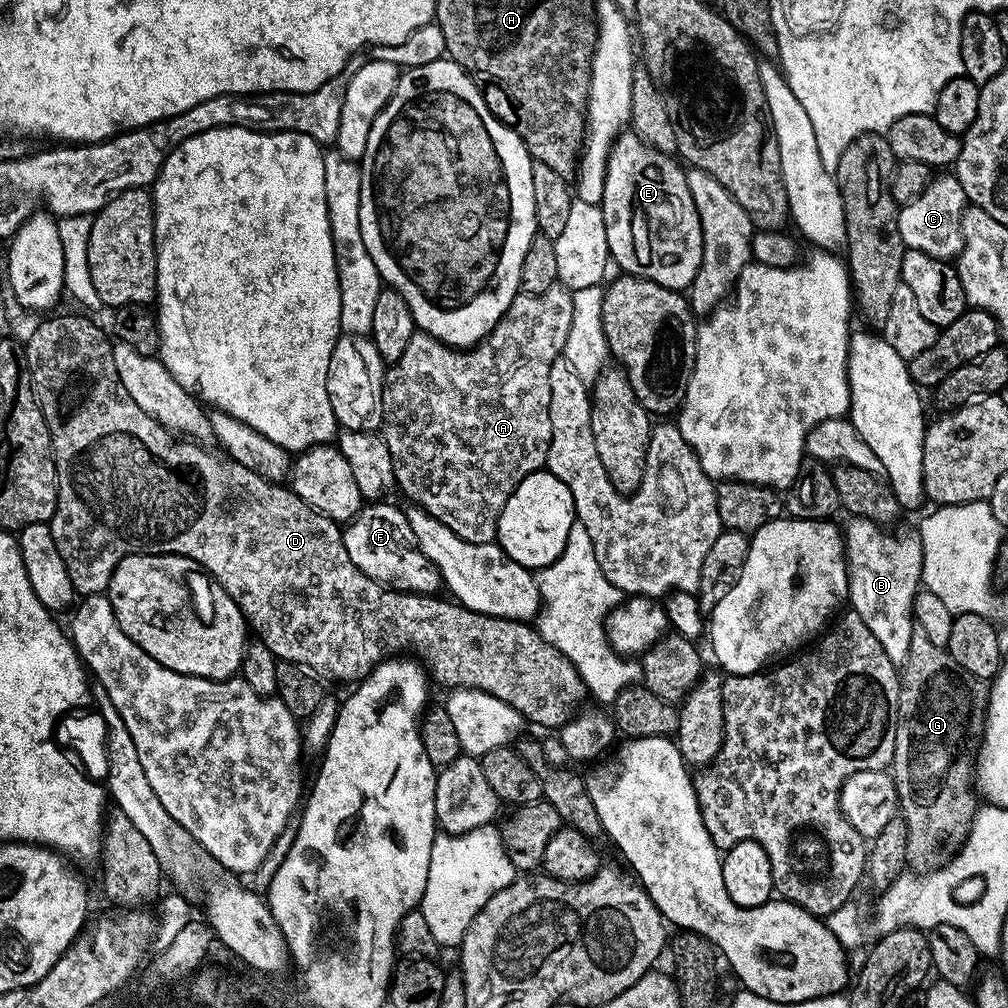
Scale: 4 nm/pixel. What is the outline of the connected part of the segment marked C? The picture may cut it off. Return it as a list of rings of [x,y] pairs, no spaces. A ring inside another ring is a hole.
[[[954,174],[933,175],[926,190],[898,211],[898,234],[902,234],[905,249],[922,250],[922,254],[930,254],[939,260],[955,261],[964,245],[960,223],[967,204],[968,196],[962,190],[962,182],[958,182]]]

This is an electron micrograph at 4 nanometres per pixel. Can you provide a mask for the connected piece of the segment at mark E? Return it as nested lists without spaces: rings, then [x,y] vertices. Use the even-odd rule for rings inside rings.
[[[625,130],[616,137],[615,143],[612,144],[611,153],[607,160],[606,183],[603,186],[603,198],[600,203],[603,212],[607,246],[609,257],[614,264],[618,264],[620,270],[625,275],[646,277],[650,282],[658,282],[667,288],[677,290],[688,290],[692,287],[692,280],[698,274],[698,266],[702,262],[702,250],[704,249],[704,239],[702,238],[702,222],[698,218],[698,210],[694,206],[694,198],[690,194],[688,185],[688,173],[685,165],[681,163],[675,155],[667,152],[659,152],[657,148],[648,146],[639,135],[632,130]]]

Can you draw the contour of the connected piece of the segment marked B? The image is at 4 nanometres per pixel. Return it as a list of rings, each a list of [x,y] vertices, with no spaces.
[[[852,516],[849,521],[842,528],[844,560],[848,564],[847,603],[866,622],[870,634],[878,638],[882,650],[886,650],[886,658],[902,666],[914,627],[912,603],[922,588],[922,538],[915,527],[889,530],[861,516]]]

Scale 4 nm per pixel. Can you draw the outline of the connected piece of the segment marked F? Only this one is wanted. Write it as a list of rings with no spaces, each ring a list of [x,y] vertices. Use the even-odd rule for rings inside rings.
[[[365,503],[360,511],[343,525],[344,549],[350,554],[350,562],[354,562],[354,566],[358,566],[362,574],[366,574],[371,580],[377,580],[385,588],[398,592],[439,593],[442,588],[440,572],[426,558],[426,554],[422,554],[422,550],[416,546],[414,530],[410,530],[410,522],[405,509],[395,508],[394,505],[388,503]]]

